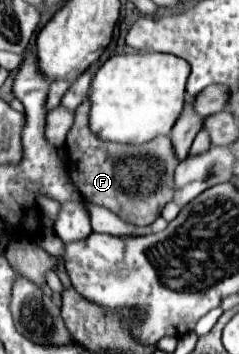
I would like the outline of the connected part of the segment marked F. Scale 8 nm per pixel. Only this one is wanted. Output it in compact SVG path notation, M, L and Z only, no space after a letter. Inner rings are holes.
M89 101L75 111L75 123L67 133L67 167L79 191L95 205L107 207L123 221L133 225L151 225L161 209L173 199L173 173L179 163L171 139L159 135L145 145L125 145L103 141L89 129ZM145 187L145 195L143 195Z

